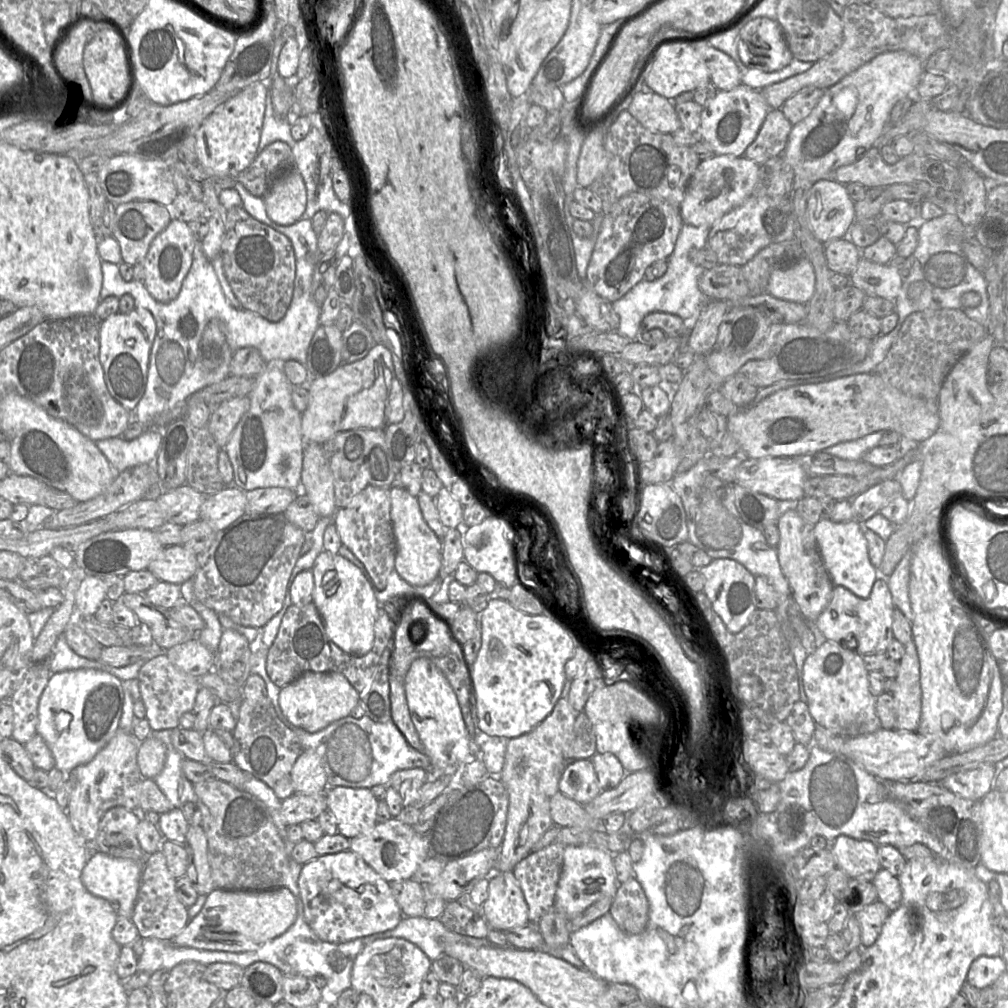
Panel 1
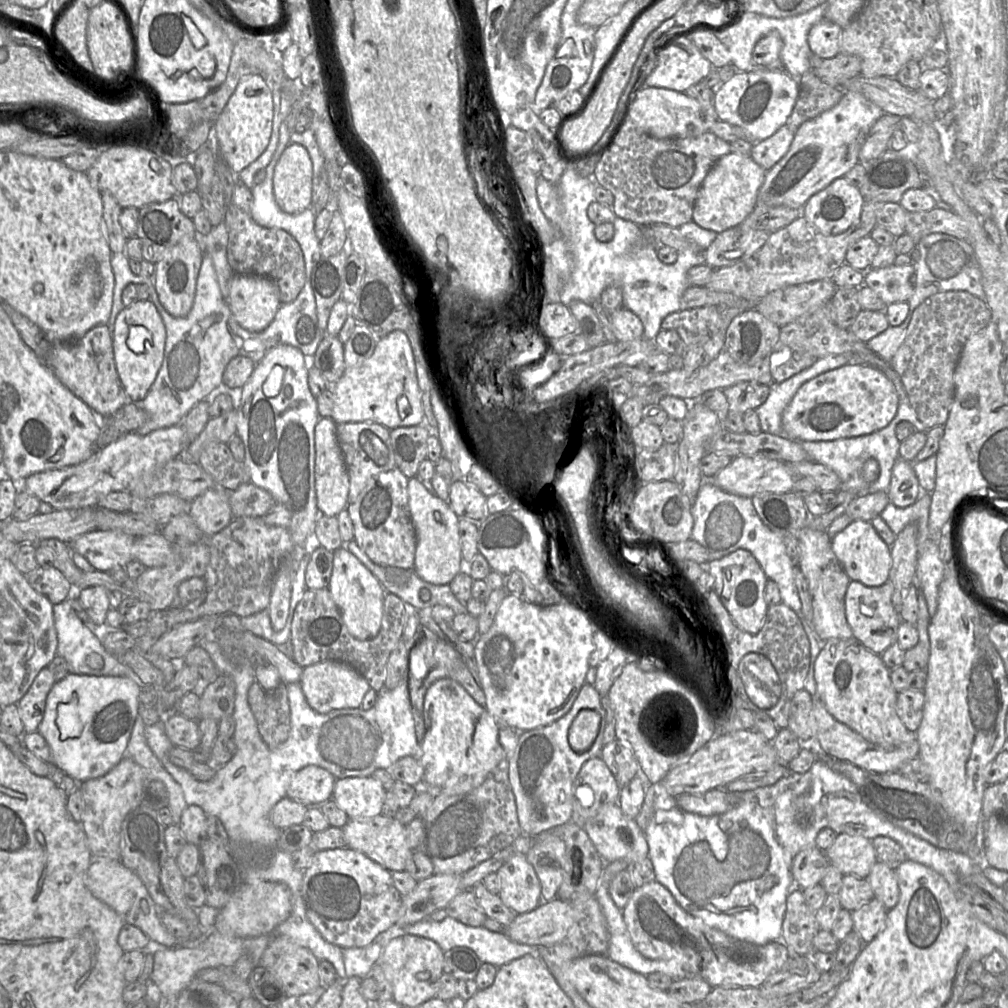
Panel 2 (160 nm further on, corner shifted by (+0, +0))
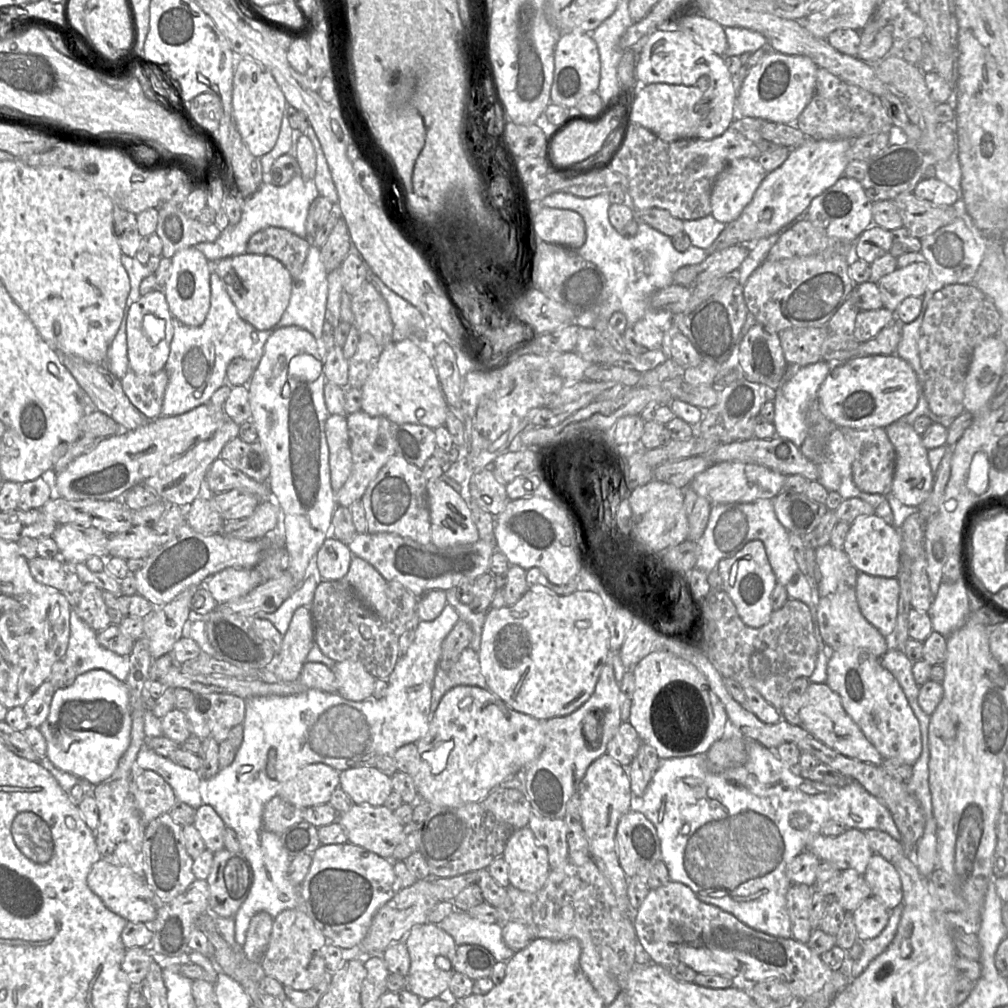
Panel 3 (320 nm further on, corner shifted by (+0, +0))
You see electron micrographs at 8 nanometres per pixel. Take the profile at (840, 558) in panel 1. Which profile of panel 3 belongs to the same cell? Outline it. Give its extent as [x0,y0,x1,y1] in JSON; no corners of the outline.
[842,513,901,578]

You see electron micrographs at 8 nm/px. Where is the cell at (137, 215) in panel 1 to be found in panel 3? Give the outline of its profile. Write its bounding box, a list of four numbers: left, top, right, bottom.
[155,202,221,258]

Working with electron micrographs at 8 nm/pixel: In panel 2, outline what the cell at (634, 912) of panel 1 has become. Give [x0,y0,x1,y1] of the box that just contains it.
[622,881,791,987]

